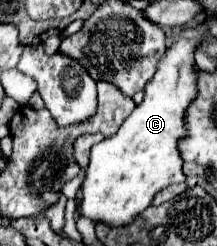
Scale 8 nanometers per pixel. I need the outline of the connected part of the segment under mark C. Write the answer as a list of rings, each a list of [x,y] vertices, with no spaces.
[[[176,40],[158,62],[154,78],[144,88],[144,100],[124,120],[120,130],[104,138],[92,148],[86,178],[82,182],[80,214],[108,226],[126,226],[134,222],[154,200],[154,196],[170,186],[186,182],[182,158],[176,140],[184,136],[184,110],[196,96],[194,50],[200,40]]]

